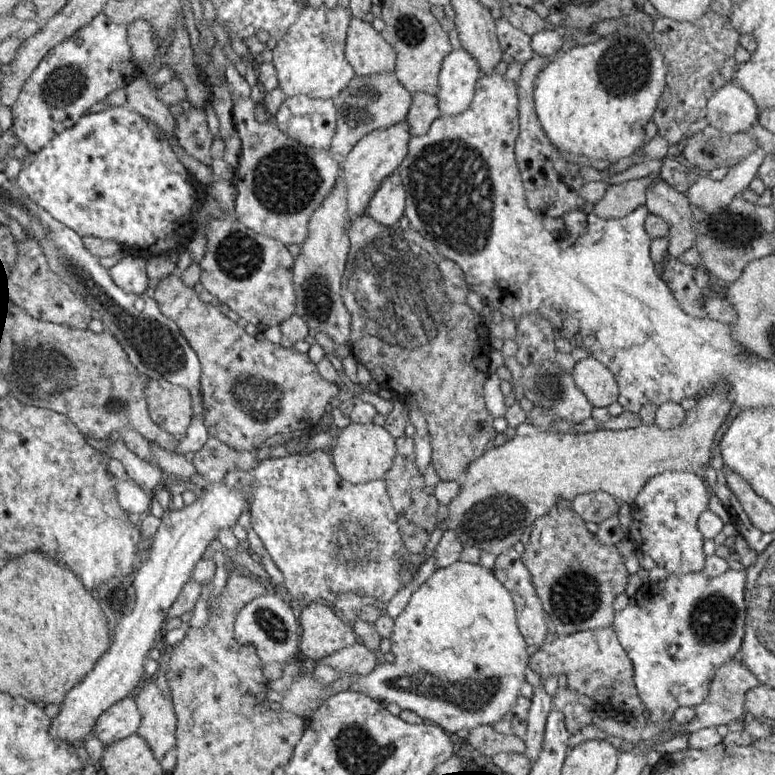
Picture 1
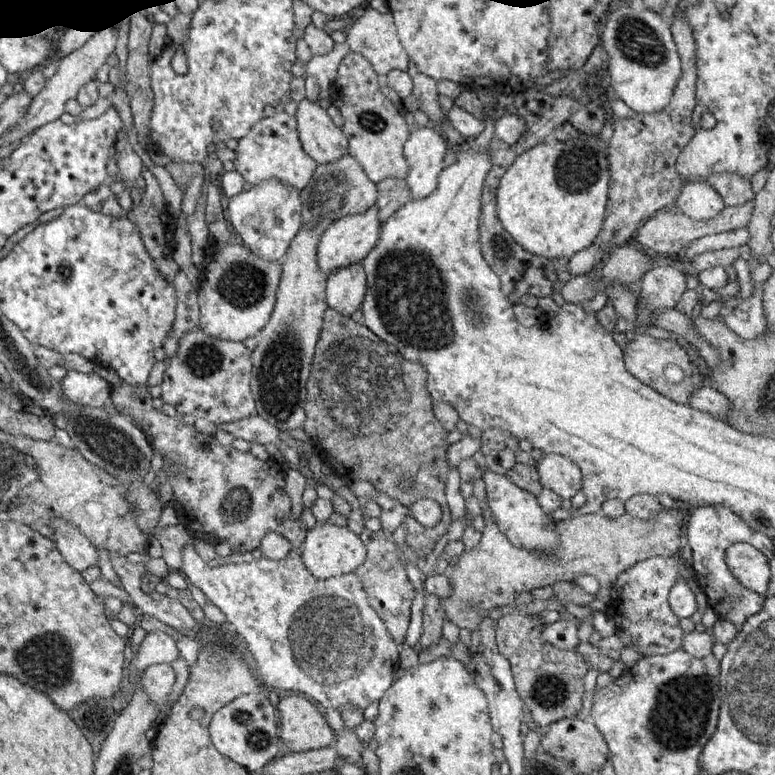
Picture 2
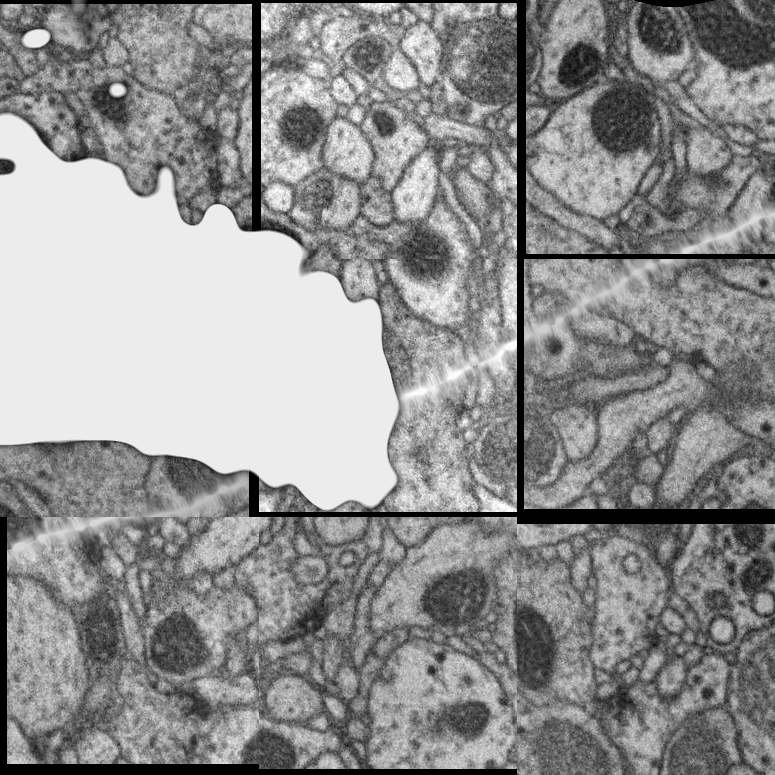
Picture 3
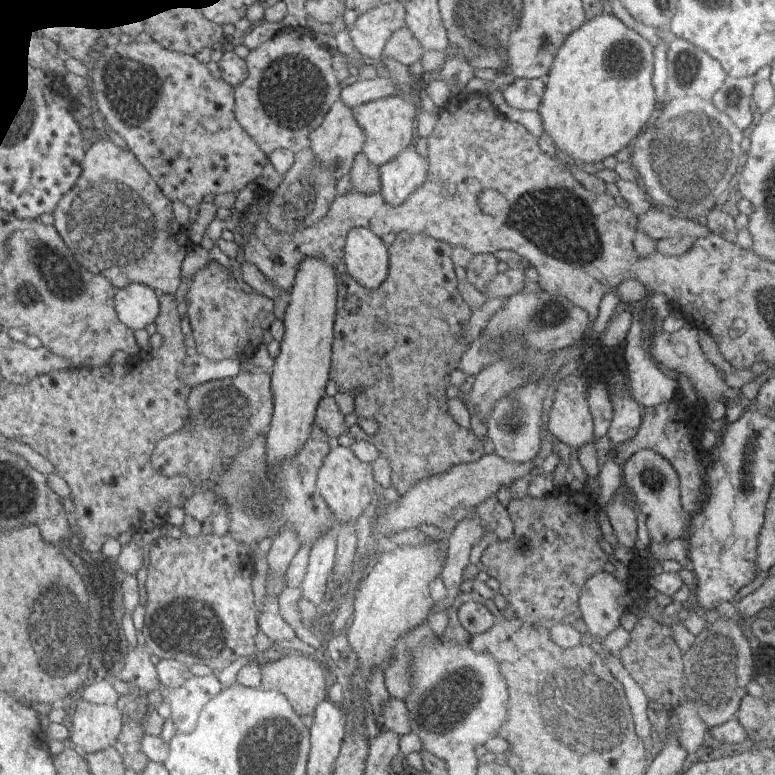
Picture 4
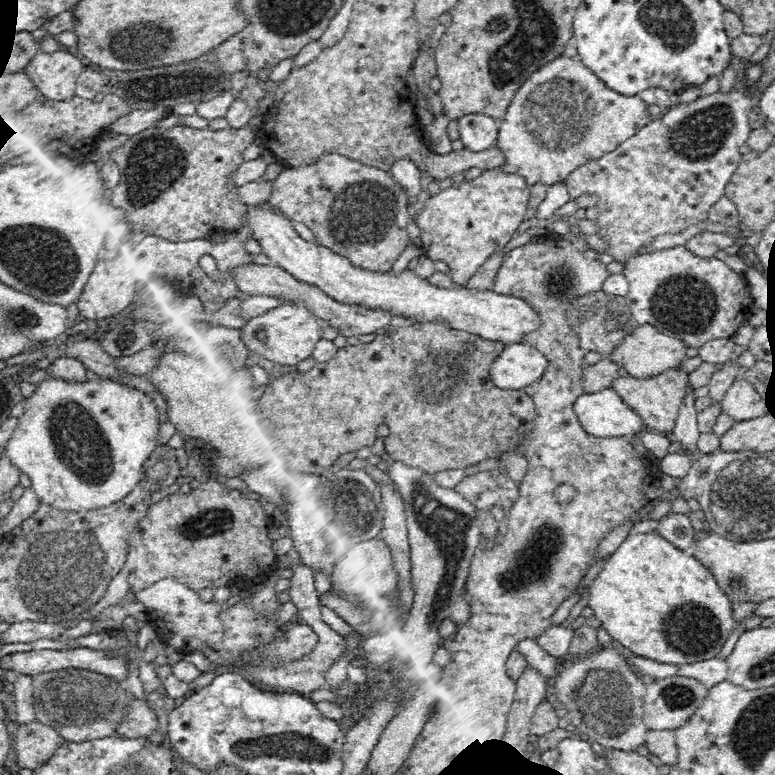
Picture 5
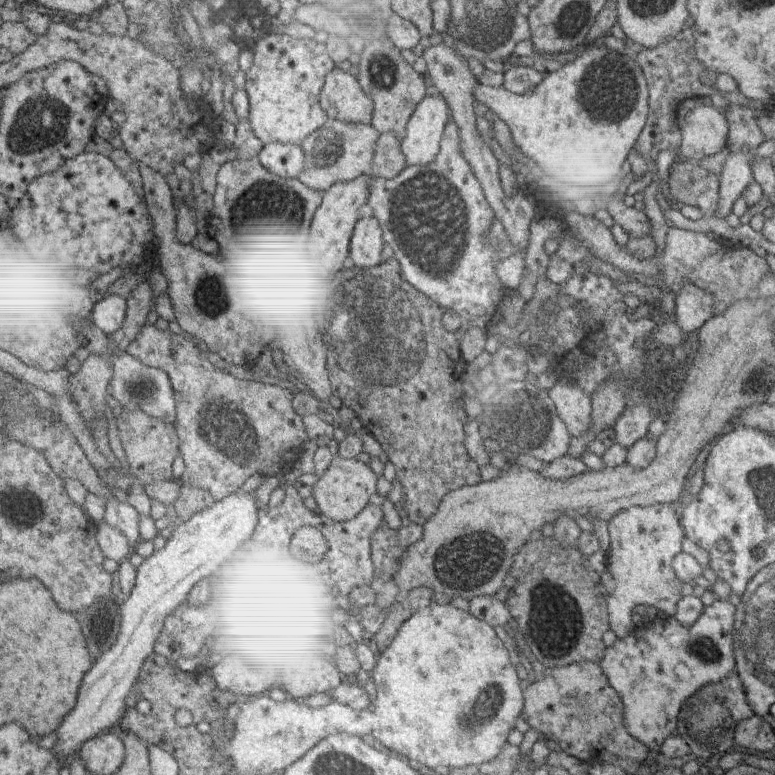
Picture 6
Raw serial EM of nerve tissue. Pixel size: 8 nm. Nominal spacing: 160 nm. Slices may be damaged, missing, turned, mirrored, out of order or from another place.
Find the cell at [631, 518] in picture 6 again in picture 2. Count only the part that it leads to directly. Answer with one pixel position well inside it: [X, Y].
[639, 599]

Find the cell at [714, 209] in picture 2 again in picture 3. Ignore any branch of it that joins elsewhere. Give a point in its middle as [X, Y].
[706, 154]

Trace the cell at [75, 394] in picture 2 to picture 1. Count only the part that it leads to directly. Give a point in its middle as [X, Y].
[131, 274]

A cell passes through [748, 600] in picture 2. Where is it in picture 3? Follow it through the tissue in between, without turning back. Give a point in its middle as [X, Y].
[739, 546]

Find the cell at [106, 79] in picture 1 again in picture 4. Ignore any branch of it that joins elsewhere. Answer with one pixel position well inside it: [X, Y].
[26, 152]

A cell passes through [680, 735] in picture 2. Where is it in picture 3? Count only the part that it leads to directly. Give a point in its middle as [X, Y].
[640, 732]

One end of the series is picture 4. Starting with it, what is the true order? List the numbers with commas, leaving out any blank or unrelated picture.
4, 5, 3, 6, 1, 2

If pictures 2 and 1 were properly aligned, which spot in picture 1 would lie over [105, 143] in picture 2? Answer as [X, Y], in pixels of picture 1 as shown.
[154, 39]

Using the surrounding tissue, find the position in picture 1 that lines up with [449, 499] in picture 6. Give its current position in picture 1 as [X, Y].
[465, 461]

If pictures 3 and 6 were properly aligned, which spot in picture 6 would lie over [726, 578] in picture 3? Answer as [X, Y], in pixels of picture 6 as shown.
[731, 525]

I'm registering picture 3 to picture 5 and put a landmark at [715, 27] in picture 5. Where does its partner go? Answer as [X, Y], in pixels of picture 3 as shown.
[9, 103]

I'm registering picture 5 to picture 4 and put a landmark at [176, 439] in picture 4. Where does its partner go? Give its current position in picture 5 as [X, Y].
[342, 168]

